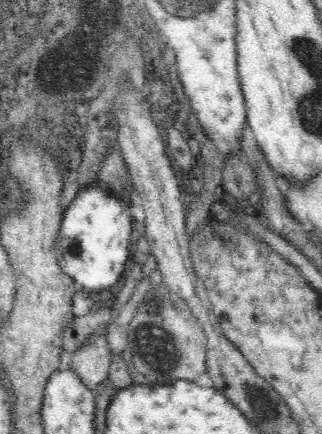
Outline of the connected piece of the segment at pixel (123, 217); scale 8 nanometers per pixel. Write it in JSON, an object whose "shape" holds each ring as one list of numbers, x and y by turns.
{"shape":[[92,184,78,191,75,199,63,212,57,246,60,251,61,269,73,278,87,295,110,288,120,279,131,248,132,216,128,199,115,198,116,193]]}

